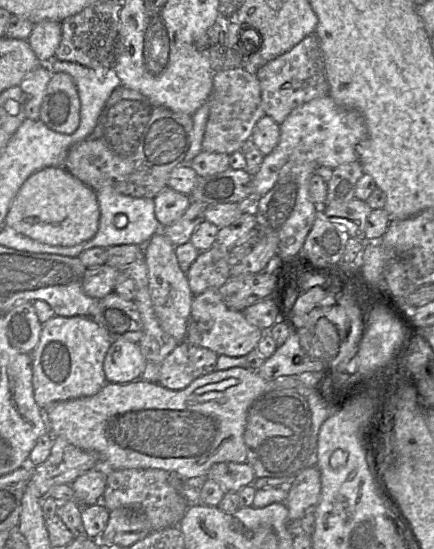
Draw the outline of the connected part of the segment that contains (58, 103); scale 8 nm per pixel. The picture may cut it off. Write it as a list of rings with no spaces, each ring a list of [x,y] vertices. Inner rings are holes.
[[[52,73],[40,106],[39,119],[60,133],[71,134],[77,129],[80,122],[80,100],[69,74]]]

